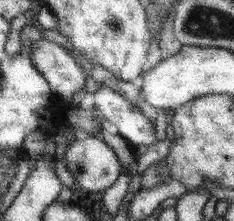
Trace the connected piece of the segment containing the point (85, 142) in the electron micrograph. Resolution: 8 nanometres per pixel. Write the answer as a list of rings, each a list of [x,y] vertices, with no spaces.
[[[96,135],[68,143],[62,163],[79,187],[92,192],[111,187],[121,173],[119,157]]]

